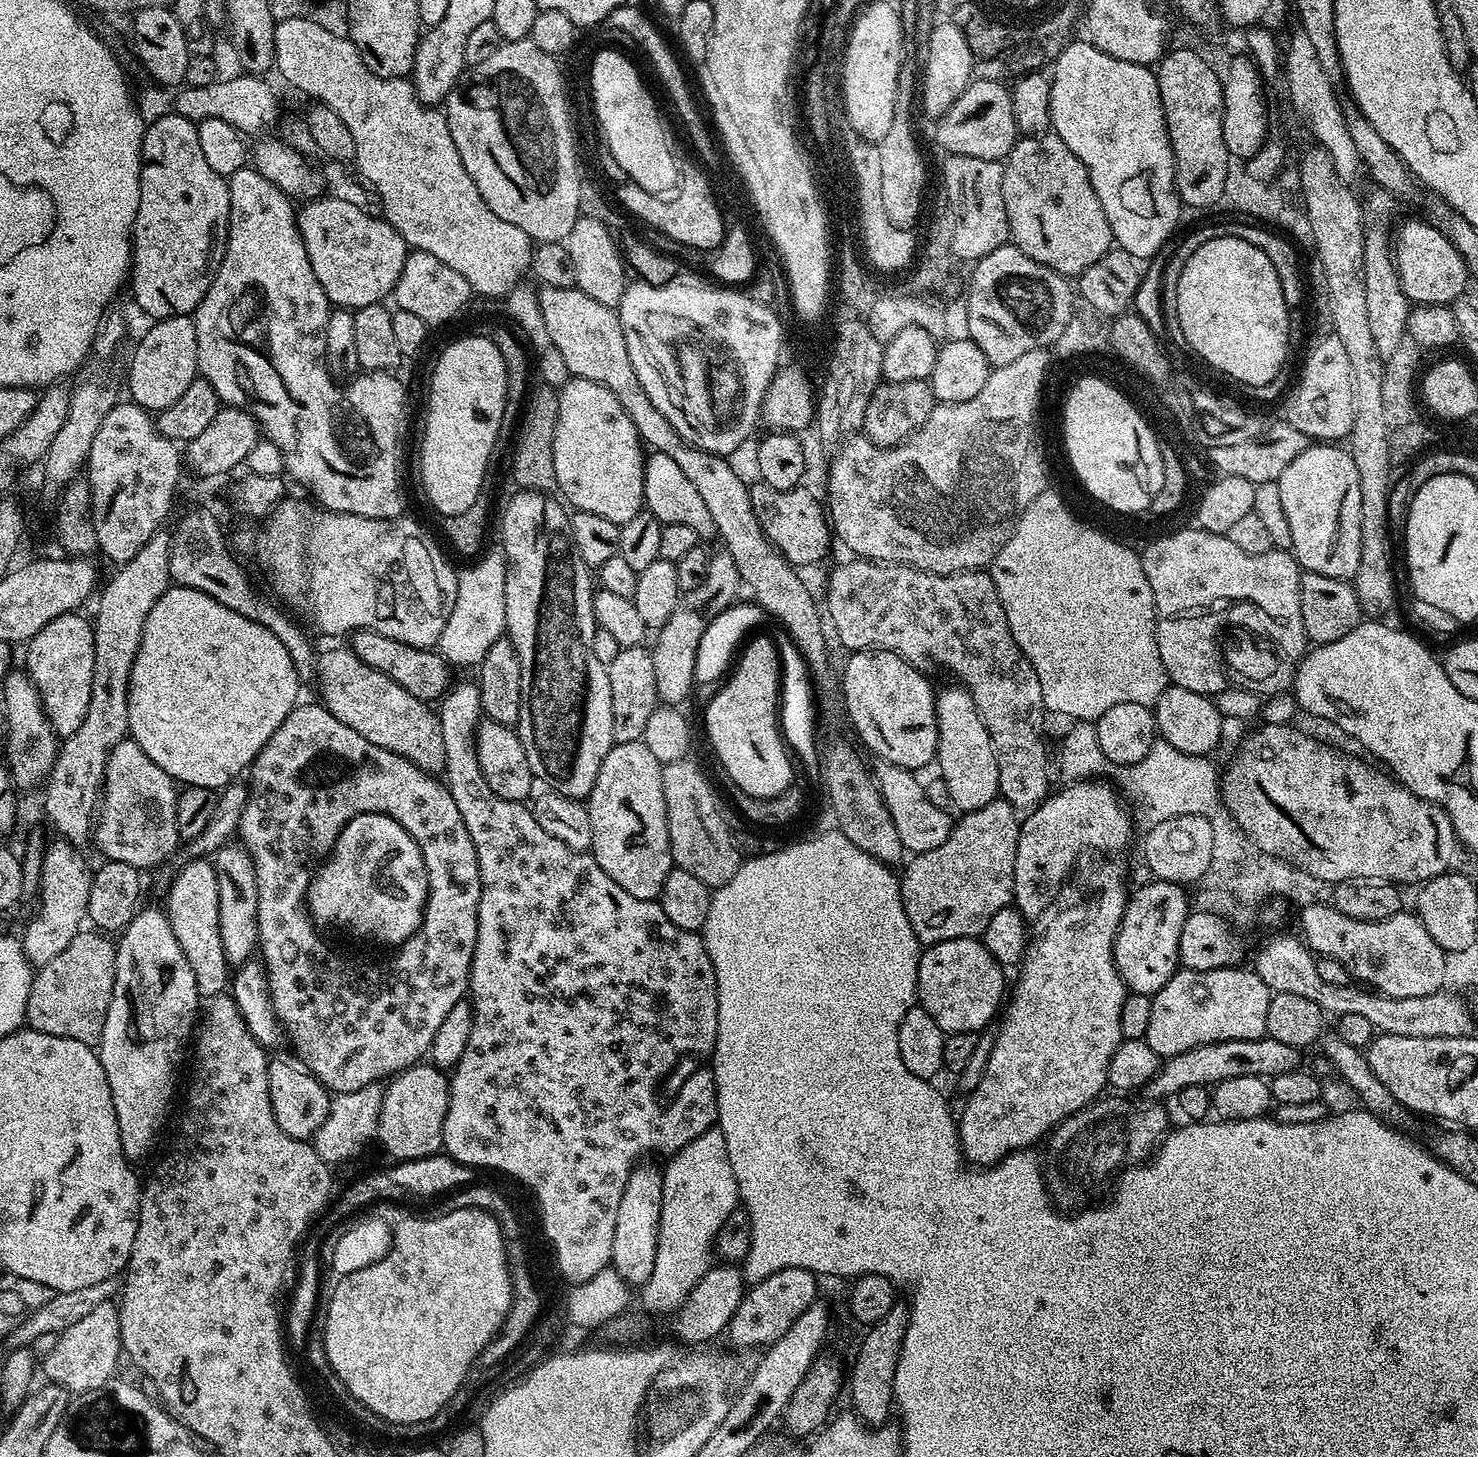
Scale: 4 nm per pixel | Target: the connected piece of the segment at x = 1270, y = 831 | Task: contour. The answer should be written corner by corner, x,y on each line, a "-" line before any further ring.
1265,723
1262,728
1261,732
1252,732
1245,738
1244,745
1236,752
1236,761
1228,769
1223,769
1220,791
1222,793
1222,804
1227,815
1236,820
1238,826
1251,840
1251,843
1263,855
1272,856
1279,861
1285,860
1298,870
1325,880
1330,886
1343,880
1387,880
1397,886
1405,886
1404,884
1419,886
1424,881
1433,880
1436,876
1442,875
1443,872
1447,872
1453,867
1452,855
1455,854
1456,848
1458,849
1456,831
1450,822
1450,818
1437,804
1429,804
1427,800
1418,798
1409,788
1404,787
1399,780
1389,775
1387,771
1381,770
1379,767
1376,767
1377,769
1371,768
1367,759
1348,756
1338,749
1320,744
1314,738
1300,733
1291,723

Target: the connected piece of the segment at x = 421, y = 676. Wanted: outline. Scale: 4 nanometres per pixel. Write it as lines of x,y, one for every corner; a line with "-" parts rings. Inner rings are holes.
365,628
351,633
350,640
352,640
350,641
352,652
358,654
358,658
362,658
366,666
374,666
374,670
386,674
391,680
398,682
402,690
414,694
414,698
425,702
436,702
450,687
450,679
448,680
450,664
439,651
432,648
406,646
394,638
386,638
386,634
378,634

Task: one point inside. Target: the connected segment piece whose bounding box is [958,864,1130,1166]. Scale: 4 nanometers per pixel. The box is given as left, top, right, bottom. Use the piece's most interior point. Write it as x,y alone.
1064,1023

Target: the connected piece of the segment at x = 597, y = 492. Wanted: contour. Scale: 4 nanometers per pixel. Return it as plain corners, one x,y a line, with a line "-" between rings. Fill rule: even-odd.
572,378
559,394
558,426
554,430
554,474
559,495
577,512
599,514
619,525
630,522
645,507
646,459
645,445
630,422
630,414
598,382

